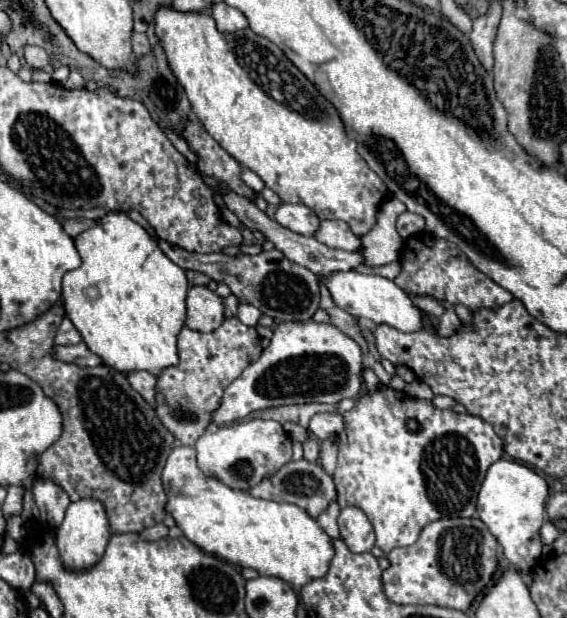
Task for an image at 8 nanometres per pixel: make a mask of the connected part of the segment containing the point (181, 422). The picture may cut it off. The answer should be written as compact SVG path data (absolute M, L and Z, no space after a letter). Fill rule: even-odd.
M226 317L216 331L200 333L182 327L178 333L178 365L166 367L156 377L156 415L160 423L182 443L194 445L210 427L210 415L218 409L224 389L262 353L256 327L246 327L236 317Z

